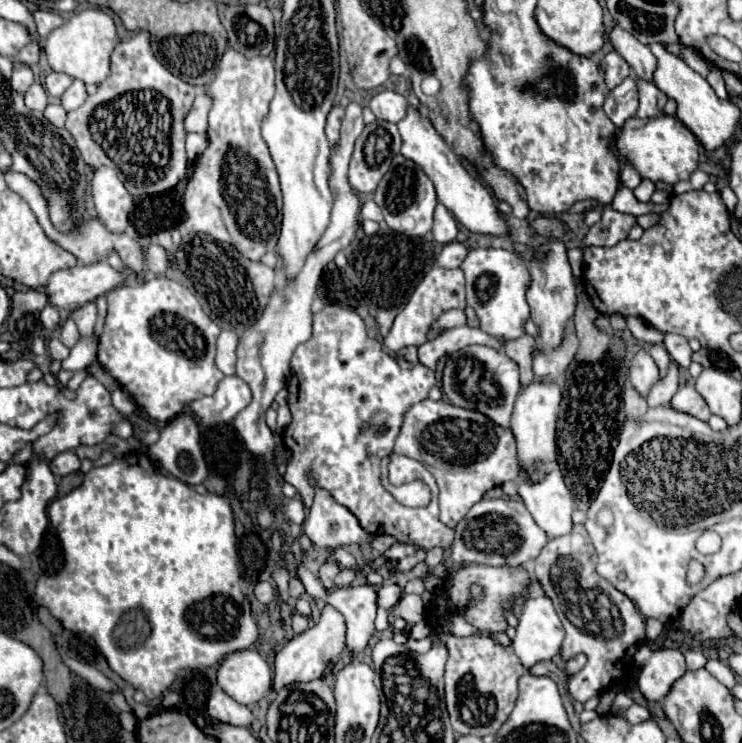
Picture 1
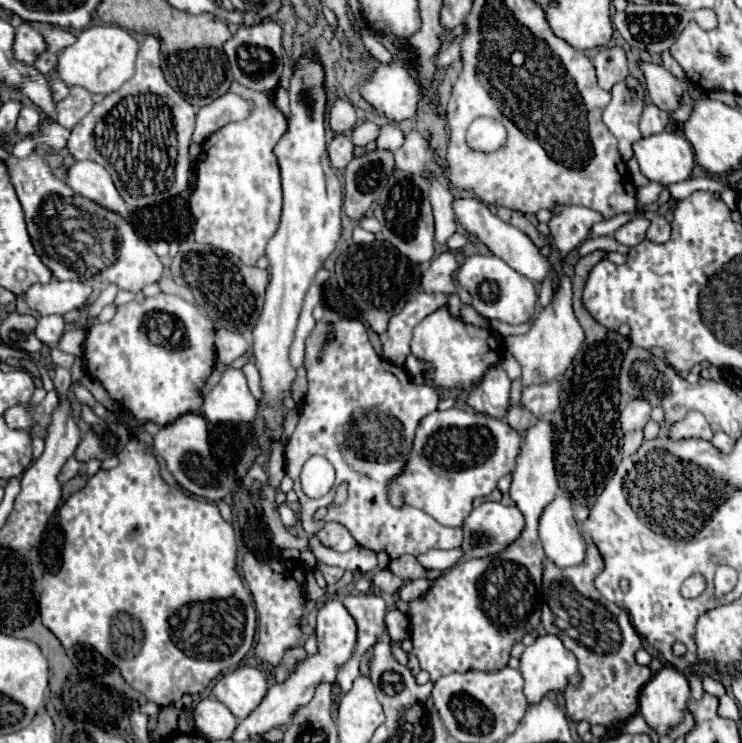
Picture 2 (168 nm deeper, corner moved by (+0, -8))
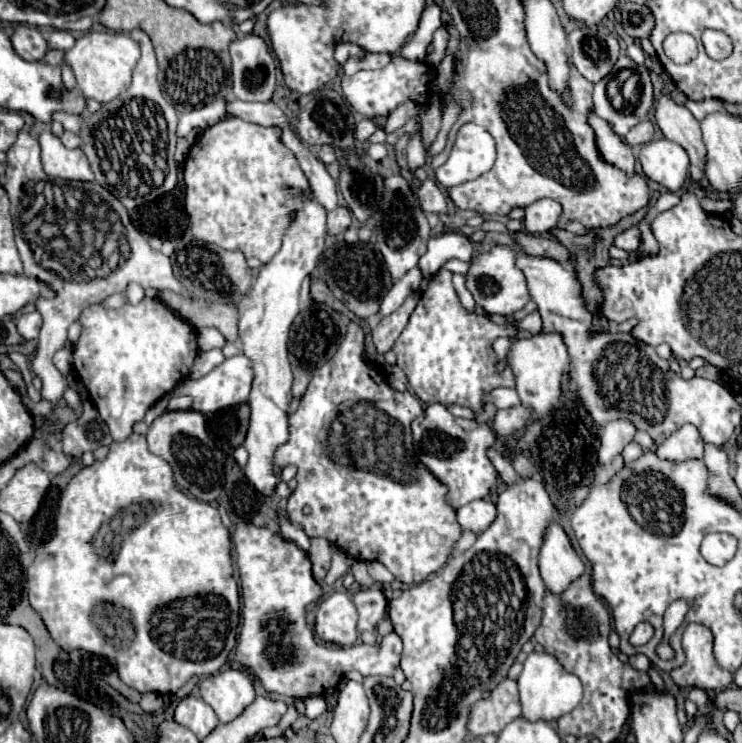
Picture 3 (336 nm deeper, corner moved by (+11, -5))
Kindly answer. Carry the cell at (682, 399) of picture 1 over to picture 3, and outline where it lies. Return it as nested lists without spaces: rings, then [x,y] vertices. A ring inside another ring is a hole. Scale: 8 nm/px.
[[[694,425],[680,427],[674,435],[670,435],[662,445],[658,445],[656,455],[668,461],[688,461],[688,459],[702,459],[704,443]]]

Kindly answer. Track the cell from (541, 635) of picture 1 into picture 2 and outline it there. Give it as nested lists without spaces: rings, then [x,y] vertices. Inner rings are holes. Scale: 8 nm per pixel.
[[[541,634],[535,638],[533,644],[525,648],[525,652],[519,658],[519,672],[525,680],[525,696],[531,704],[539,702],[543,696],[549,696],[549,692],[561,692],[569,682],[579,682],[577,672],[577,658],[571,650],[563,646],[559,636]]]

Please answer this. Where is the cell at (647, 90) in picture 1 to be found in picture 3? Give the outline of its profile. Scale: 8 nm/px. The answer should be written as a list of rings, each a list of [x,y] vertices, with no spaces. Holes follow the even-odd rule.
[[[642,121],[642,123],[638,123],[636,127],[632,127],[632,131],[624,137],[624,141],[626,141],[630,147],[636,147],[636,145],[648,143],[652,137],[654,137],[654,125],[652,125],[650,121]]]

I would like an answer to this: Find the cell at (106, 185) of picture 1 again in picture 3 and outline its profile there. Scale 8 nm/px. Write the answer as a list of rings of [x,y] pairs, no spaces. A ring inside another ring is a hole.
[[[42,131],[38,135],[40,143],[40,159],[42,167],[50,177],[70,179],[70,181],[92,181],[94,175],[90,171],[90,163],[84,157],[82,149],[66,149],[50,131]]]

